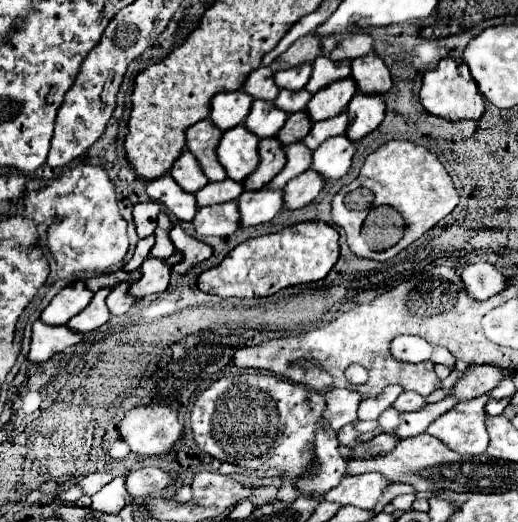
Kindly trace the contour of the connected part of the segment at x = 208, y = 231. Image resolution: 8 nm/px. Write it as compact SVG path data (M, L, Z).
M238 200L198 208L194 216L196 236L230 236L240 226Z

